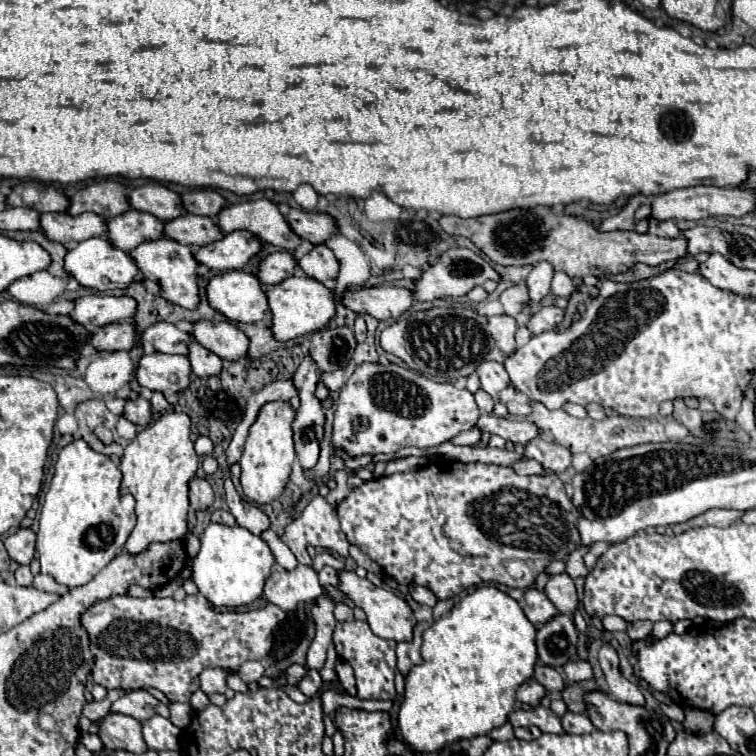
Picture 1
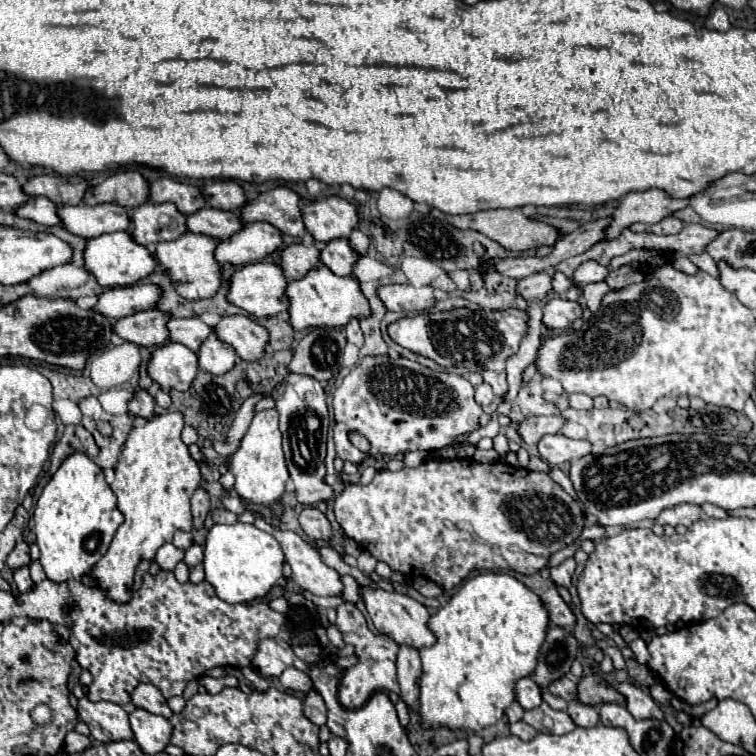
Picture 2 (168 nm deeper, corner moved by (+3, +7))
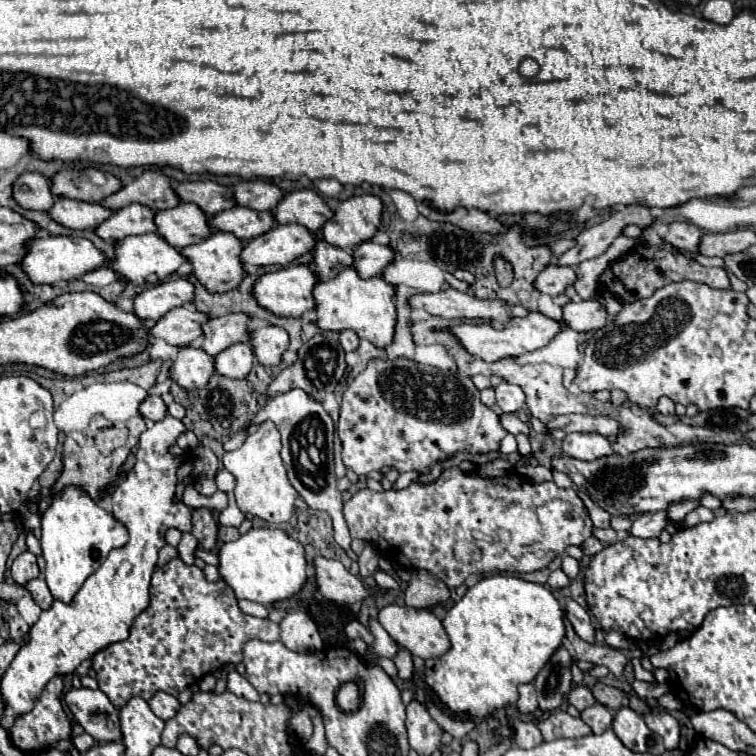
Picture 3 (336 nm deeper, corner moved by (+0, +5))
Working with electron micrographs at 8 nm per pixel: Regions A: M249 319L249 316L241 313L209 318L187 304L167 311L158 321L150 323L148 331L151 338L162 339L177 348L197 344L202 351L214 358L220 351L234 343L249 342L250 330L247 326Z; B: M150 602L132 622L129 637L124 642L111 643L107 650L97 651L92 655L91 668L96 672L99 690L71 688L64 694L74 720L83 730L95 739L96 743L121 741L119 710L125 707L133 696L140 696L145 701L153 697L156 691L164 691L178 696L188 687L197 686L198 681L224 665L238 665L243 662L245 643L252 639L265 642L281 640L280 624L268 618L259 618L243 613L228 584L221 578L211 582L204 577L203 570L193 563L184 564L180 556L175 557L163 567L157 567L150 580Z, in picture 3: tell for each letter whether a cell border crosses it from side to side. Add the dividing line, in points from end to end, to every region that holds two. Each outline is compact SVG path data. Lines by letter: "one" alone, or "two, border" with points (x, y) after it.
A: two, border (208, 317), (200, 326), (201, 336), (197, 344)
B: two, border (99, 690), (105, 694), (118, 710)

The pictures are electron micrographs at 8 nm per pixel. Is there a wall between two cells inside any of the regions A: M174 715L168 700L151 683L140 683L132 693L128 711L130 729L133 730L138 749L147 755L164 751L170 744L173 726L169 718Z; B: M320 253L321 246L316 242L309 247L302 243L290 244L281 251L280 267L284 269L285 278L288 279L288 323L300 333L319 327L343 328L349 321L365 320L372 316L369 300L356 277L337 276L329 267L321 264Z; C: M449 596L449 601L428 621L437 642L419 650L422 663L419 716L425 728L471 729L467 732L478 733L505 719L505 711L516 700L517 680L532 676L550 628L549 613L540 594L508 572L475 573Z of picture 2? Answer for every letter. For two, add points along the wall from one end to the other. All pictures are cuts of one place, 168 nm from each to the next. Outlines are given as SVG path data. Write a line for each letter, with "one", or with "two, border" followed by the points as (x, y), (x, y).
A: two, border (131, 707), (145, 708), (154, 714), (164, 716), (168, 720)
B: two, border (320, 263), (305, 276), (288, 282)
C: one

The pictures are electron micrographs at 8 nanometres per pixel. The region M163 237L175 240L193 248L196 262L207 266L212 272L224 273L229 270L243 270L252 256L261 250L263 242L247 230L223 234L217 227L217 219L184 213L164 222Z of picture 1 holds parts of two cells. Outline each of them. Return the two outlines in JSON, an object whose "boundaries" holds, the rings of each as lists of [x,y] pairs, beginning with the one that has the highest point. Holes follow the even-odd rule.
{"boundaries":[[[[184,213],[181,216],[164,222],[163,237],[195,248],[220,239],[223,237],[223,232],[217,227],[216,218]]],[[[239,230],[223,234],[223,237],[204,246],[193,248],[196,262],[207,266],[212,272],[224,273],[229,270],[243,270],[252,256],[261,250],[263,242],[247,230]]]]}

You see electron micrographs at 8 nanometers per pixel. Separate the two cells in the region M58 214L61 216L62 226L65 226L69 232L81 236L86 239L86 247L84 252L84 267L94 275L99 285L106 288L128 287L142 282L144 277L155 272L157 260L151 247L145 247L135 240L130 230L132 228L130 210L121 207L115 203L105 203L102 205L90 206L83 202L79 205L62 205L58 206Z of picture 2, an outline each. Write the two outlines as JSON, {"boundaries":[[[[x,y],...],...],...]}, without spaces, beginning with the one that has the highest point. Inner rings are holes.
{"boundaries":[[[[81,202],[74,206],[62,205],[58,206],[58,214],[62,226],[86,240],[132,228],[130,210],[115,203],[90,206]]],[[[130,230],[107,233],[86,240],[84,267],[94,275],[99,285],[106,288],[128,287],[142,282],[144,277],[155,272],[157,260],[151,247],[145,247],[135,240]]]]}

